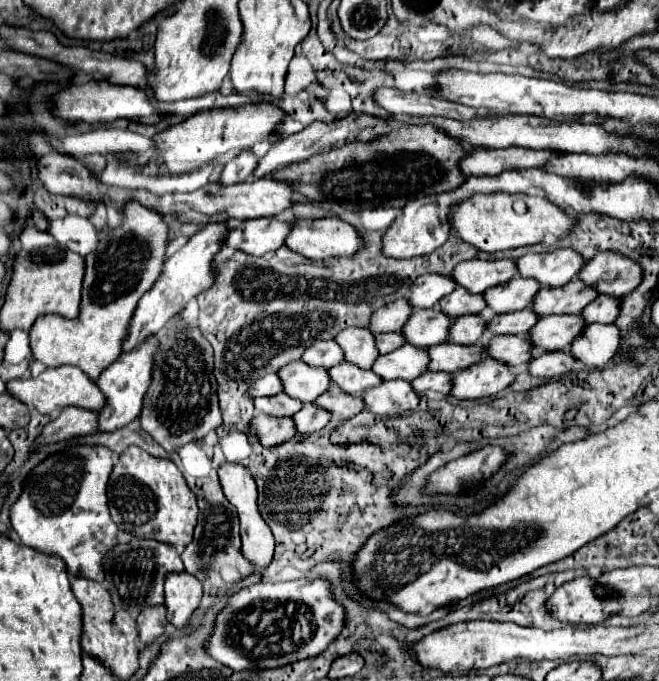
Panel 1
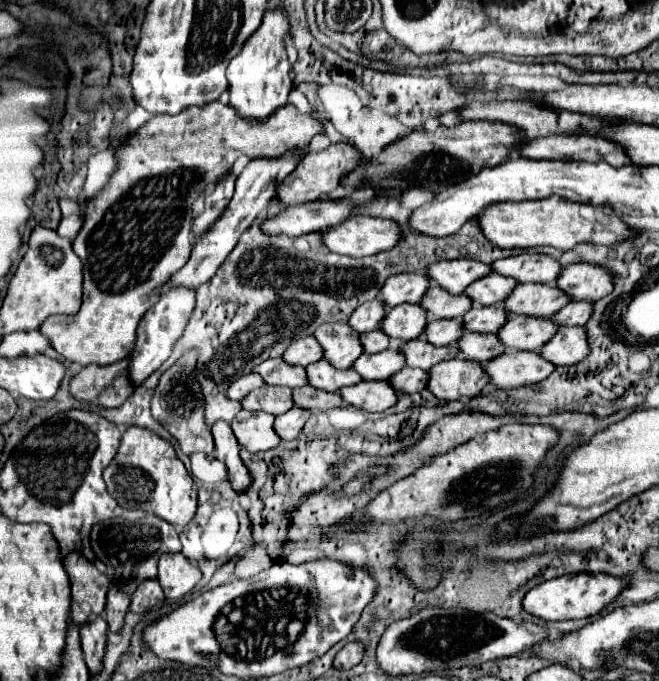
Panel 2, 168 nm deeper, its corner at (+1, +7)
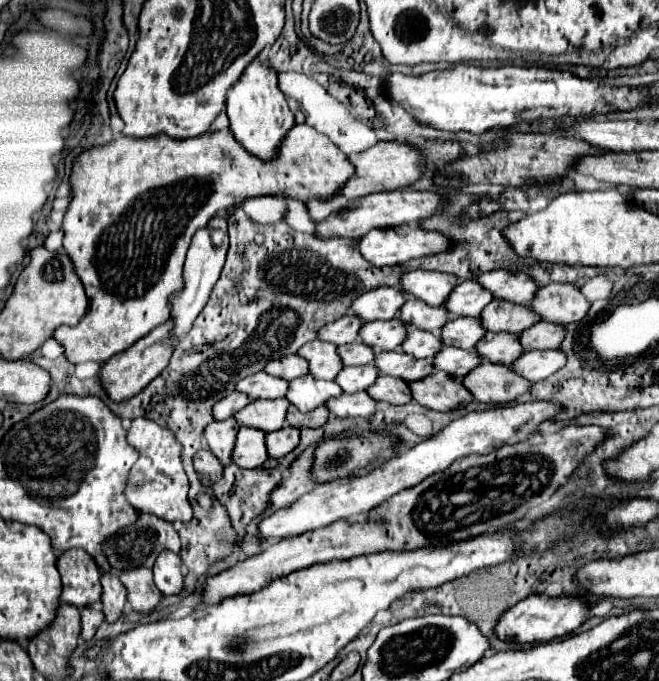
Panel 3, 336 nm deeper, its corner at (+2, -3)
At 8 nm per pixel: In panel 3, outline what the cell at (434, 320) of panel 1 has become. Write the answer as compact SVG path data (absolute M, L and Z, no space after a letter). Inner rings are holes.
M397 317L391 321L371 321L363 323L359 331L361 343L369 345L375 351L395 351L405 341L407 325Z

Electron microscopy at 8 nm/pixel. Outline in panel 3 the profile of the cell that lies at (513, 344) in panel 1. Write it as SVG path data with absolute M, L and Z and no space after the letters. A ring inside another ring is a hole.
M443 347L433 361L437 371L449 371L449 375L453 375L455 379L463 379L463 375L467 375L473 367L481 363L481 357L475 351Z

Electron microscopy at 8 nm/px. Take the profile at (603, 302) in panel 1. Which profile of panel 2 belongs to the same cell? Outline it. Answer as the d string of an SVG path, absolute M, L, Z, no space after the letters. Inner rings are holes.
M570 301L552 319L560 325L586 325L586 321L592 317L592 309L592 301Z

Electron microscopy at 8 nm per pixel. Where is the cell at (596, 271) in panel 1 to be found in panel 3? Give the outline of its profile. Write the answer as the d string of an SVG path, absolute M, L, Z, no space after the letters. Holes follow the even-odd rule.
M549 283L535 293L531 309L541 317L541 321L567 325L577 323L587 315L589 301L569 283Z

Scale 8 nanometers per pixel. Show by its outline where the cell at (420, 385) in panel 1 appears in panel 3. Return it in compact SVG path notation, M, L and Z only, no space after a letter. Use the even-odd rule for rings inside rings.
M379 375L377 381L367 389L367 393L375 401L385 401L391 405L405 405L411 401L409 385L403 383L403 379L395 379L387 375Z

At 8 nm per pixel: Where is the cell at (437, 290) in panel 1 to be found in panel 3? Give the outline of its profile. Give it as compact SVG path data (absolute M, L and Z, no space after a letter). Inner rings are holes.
M377 287L359 295L355 303L351 303L351 311L361 321L375 321L375 319L393 319L401 305L405 303L405 293L395 287Z

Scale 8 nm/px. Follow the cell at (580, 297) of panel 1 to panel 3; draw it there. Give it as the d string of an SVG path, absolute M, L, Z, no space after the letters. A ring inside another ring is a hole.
M493 299L481 311L479 319L487 331L513 333L513 335L519 335L523 329L527 329L539 321L539 317L527 305L509 303L503 299Z

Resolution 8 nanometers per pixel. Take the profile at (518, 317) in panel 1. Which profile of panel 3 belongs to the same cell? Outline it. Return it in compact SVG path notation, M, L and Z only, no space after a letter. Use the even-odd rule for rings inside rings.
M457 317L447 321L447 327L441 329L441 341L443 345L459 347L465 351L475 349L475 343L483 339L485 329L481 327L479 319L473 317Z

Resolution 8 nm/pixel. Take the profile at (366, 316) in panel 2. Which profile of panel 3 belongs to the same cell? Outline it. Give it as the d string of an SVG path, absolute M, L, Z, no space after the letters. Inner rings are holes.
M347 313L341 319L337 319L335 323L321 327L319 329L319 341L329 341L329 343L335 343L335 345L353 343L359 337L361 325L363 325L363 321L359 321L353 313Z

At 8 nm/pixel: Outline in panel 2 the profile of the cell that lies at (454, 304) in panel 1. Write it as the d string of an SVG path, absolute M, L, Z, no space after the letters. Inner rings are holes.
M430 285L420 305L436 319L460 319L468 309L472 309L472 299L468 295L444 293L440 285Z

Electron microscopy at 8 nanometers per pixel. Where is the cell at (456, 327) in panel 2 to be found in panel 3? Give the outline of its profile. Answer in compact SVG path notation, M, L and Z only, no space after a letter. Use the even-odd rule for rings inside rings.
M411 327L407 329L407 339L399 349L403 349L403 353L409 353L417 359L433 359L441 349L441 339L435 333Z

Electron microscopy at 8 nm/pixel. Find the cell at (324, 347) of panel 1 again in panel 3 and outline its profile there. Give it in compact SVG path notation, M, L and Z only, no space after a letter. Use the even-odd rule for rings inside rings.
M287 355L287 357L281 357L281 359L273 359L271 363L267 363L265 371L269 375L285 379L285 381L293 381L293 379L309 373L307 363L299 355Z

